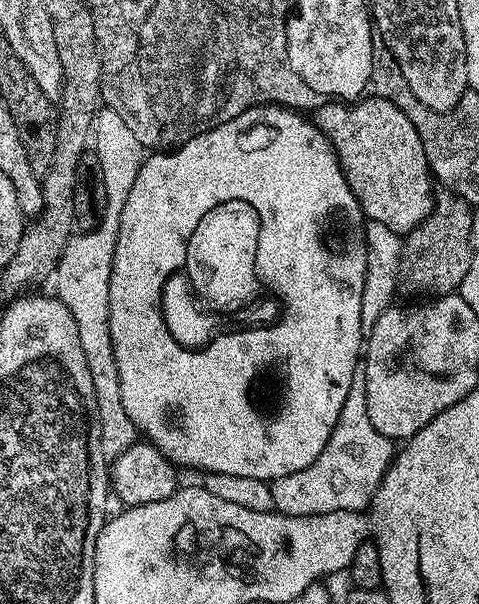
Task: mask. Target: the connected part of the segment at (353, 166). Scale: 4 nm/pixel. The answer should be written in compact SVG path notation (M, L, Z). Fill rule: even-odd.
M377 96L361 98L355 102L322 104L314 115L314 123L317 130L332 143L346 182L354 198L358 198L365 217L374 222L382 222L382 226L390 226L390 230L397 234L413 232L434 211L434 177L428 171L426 150L422 146L422 138L418 138L418 130L414 130L414 122L410 122L410 118L406 118L406 114L402 114L394 102Z

